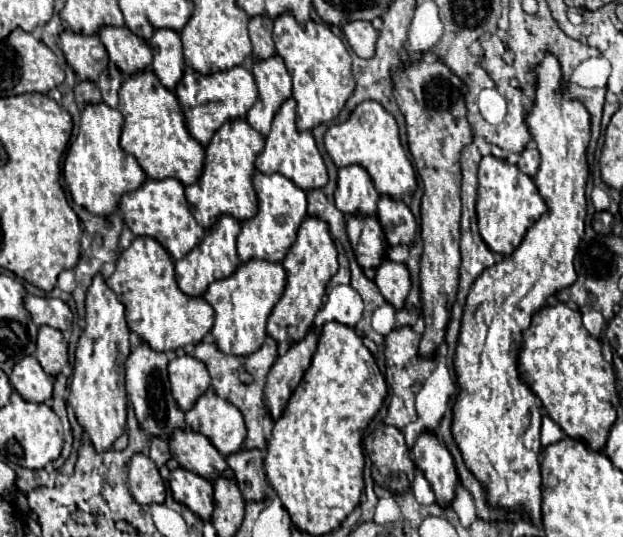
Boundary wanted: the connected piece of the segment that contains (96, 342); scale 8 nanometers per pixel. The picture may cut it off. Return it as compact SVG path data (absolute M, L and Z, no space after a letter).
M95 276L85 298L87 326L77 342L71 394L67 398L77 422L83 426L93 448L105 452L125 430L127 398L125 398L125 360L129 356L129 328L125 322L125 306L107 288L103 276Z

